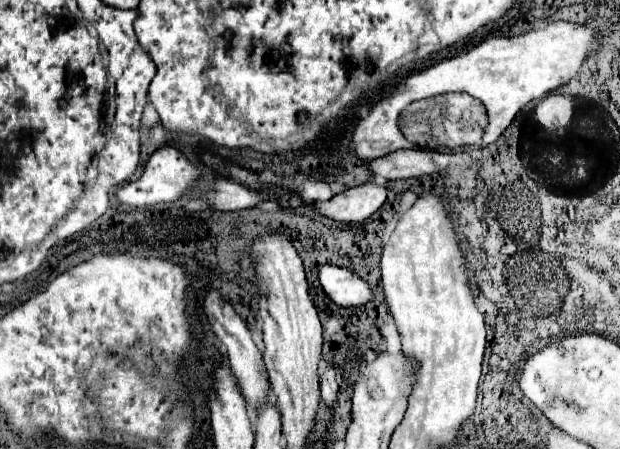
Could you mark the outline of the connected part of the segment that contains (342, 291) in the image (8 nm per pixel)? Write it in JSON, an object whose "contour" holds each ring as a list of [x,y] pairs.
{"contour":[[[330,264],[322,266],[320,284],[324,292],[340,306],[362,306],[372,298],[370,284],[346,268]]]}

